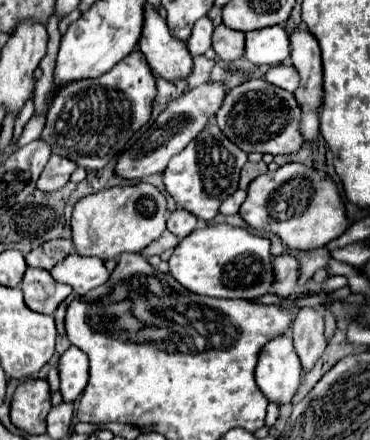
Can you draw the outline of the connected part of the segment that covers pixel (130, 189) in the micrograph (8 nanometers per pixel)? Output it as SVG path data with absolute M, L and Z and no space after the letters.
M149 182L135 186L113 186L81 198L73 208L73 248L81 256L97 256L101 260L117 258L123 252L141 252L147 244L165 232L167 200Z

